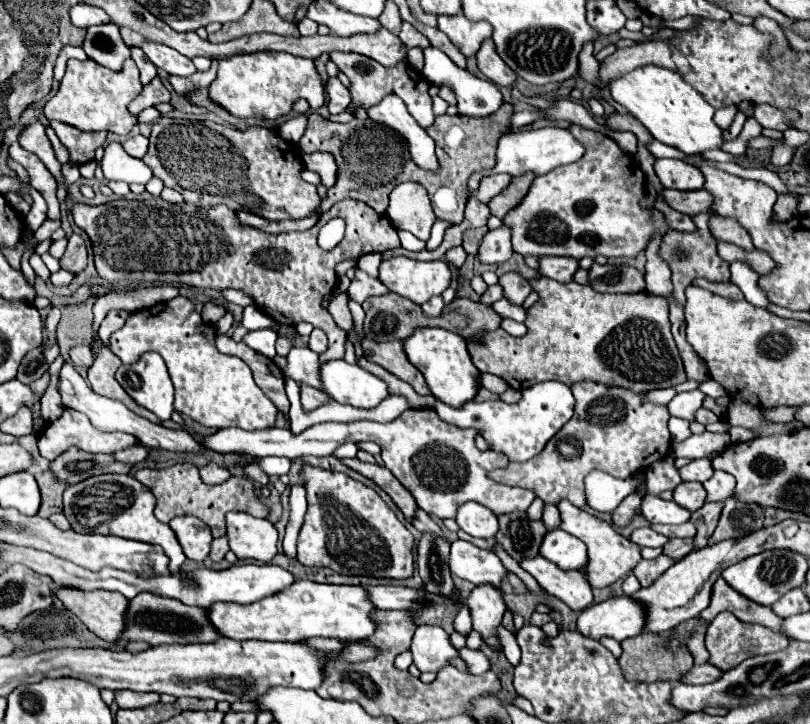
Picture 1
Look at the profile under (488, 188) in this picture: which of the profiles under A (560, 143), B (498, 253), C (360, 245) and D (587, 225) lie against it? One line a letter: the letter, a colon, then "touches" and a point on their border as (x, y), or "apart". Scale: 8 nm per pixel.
A: touches (502, 173)
B: apart
C: apart
D: apart

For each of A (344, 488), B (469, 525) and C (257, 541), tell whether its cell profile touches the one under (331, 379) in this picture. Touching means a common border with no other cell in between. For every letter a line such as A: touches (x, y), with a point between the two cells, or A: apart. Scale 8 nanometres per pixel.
A: apart
B: apart
C: apart

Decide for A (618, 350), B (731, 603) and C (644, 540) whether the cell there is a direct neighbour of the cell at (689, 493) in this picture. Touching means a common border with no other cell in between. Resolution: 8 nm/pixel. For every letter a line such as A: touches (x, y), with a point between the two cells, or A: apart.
A: apart
B: apart
C: apart

